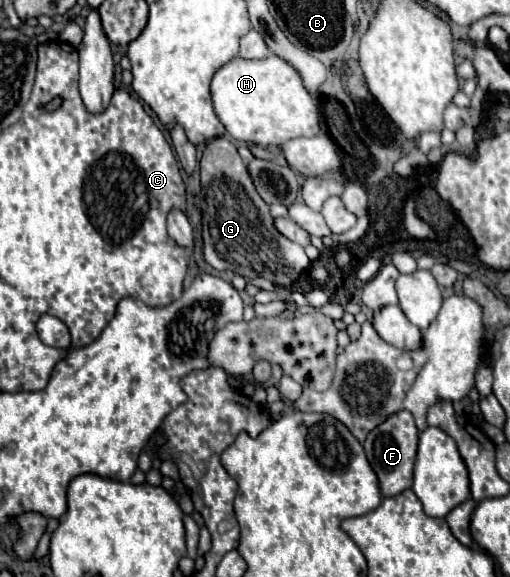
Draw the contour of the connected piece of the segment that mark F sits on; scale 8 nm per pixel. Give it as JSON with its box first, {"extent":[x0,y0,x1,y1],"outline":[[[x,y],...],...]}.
{"extent":[364,411,418,497],"outline":[[[408,411],[392,413],[384,423],[374,427],[366,441],[364,449],[368,455],[368,461],[378,475],[380,491],[384,497],[392,497],[396,493],[402,493],[404,489],[412,487],[412,469],[416,461],[416,449],[418,449],[418,429],[414,425],[414,417]]]}

